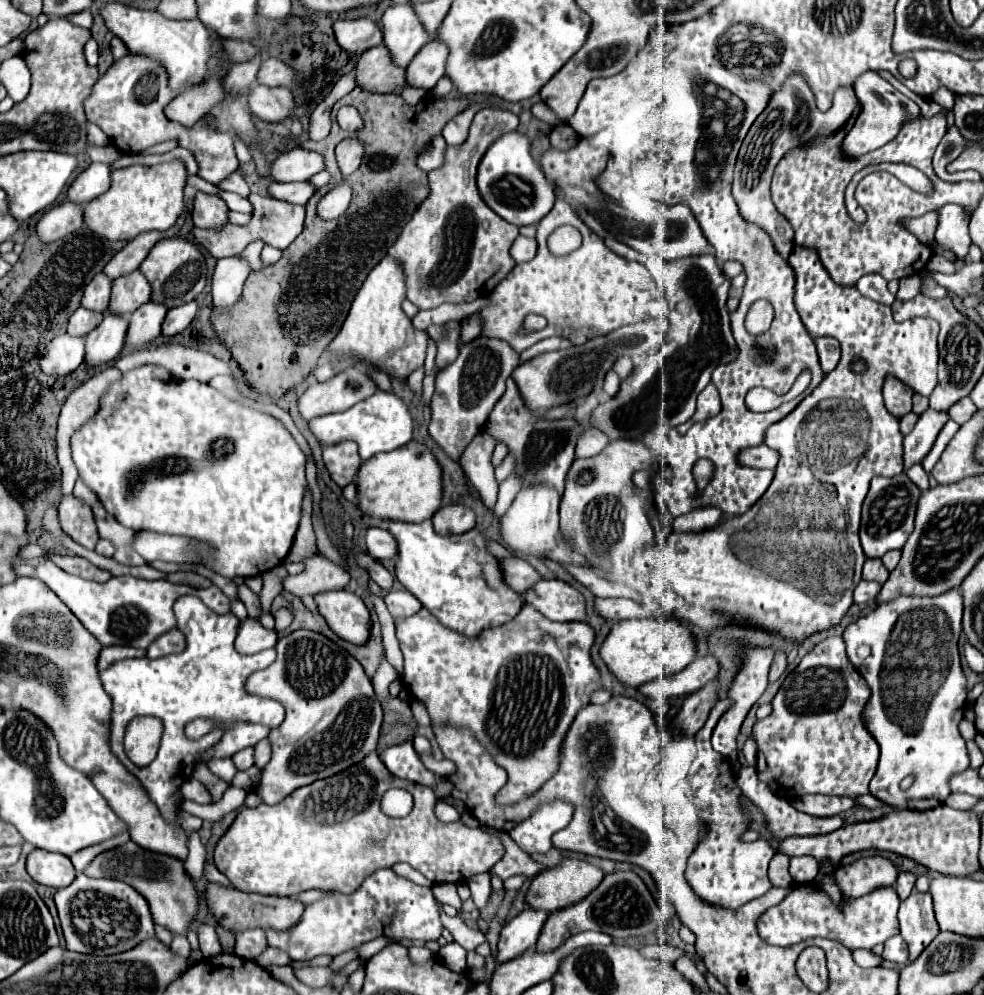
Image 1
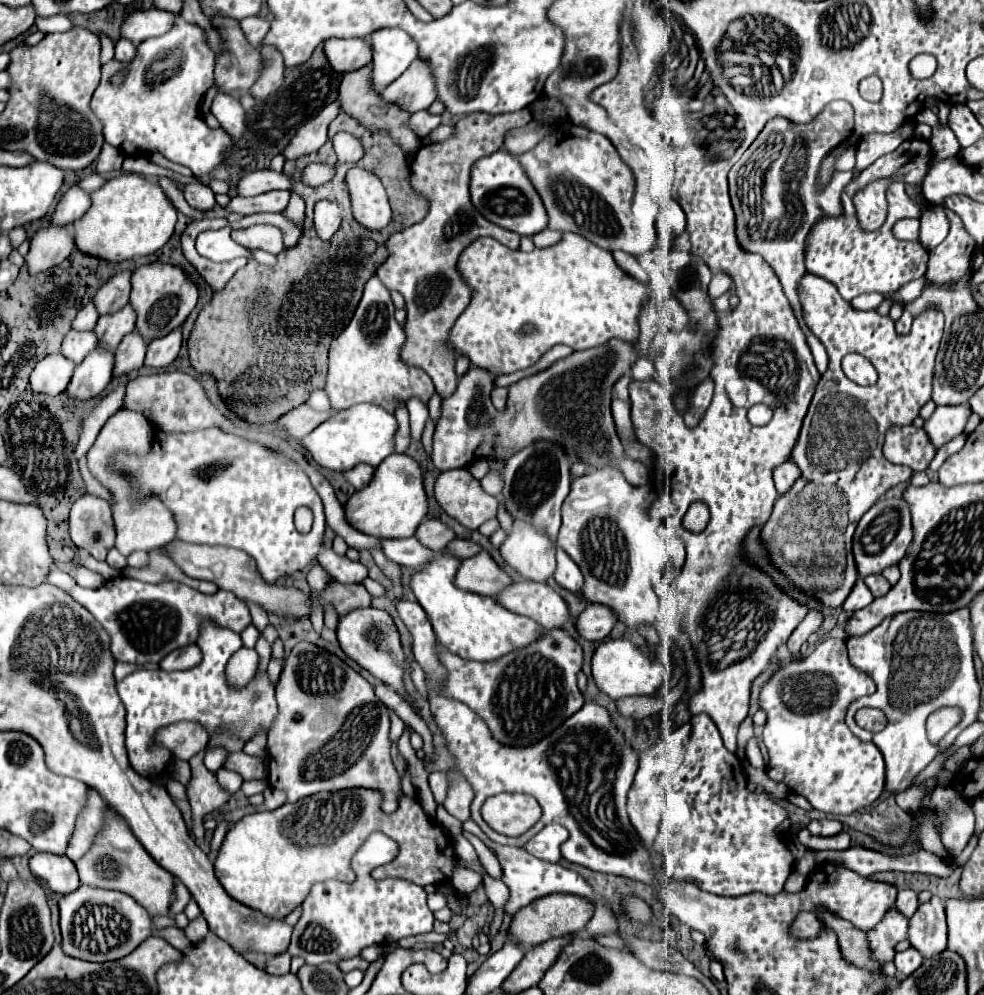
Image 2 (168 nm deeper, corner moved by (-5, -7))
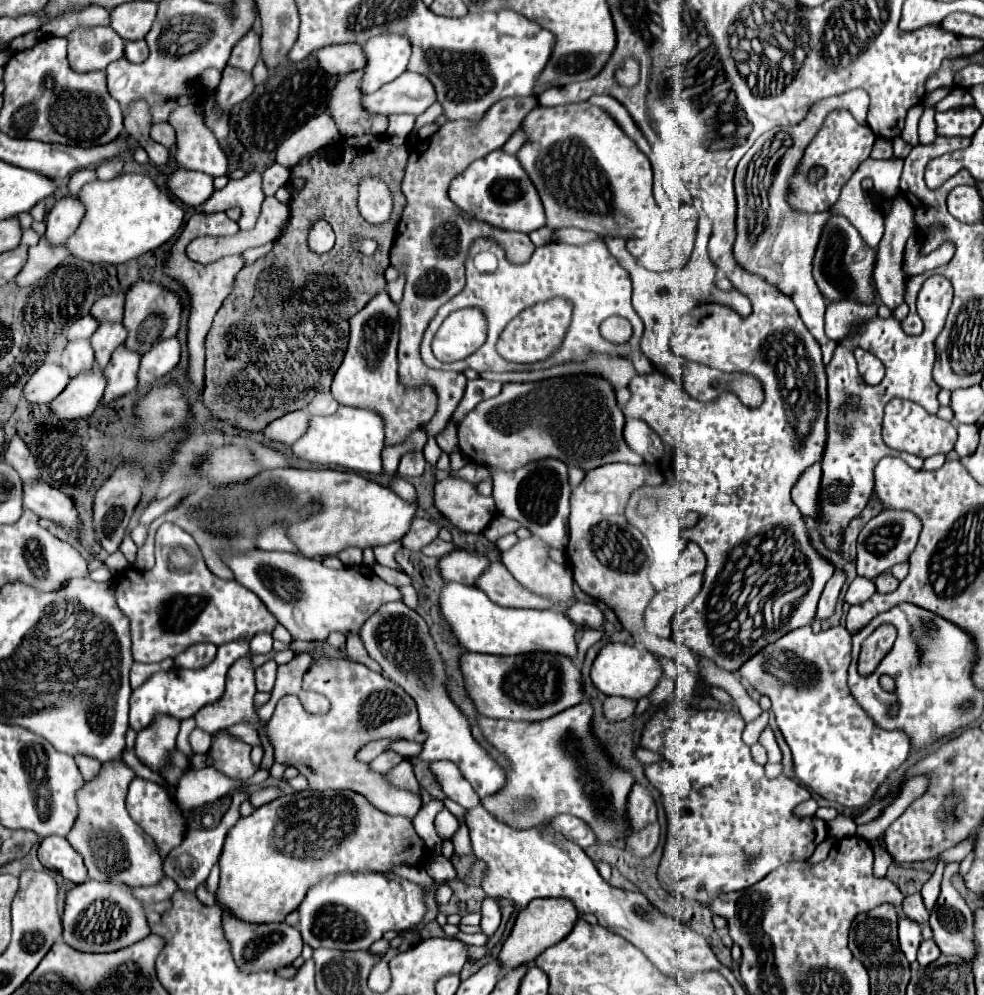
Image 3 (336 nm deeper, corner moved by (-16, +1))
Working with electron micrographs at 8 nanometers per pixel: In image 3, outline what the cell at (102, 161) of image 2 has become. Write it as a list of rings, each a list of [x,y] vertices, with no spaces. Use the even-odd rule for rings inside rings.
[[[110,159],[108,163],[102,163],[100,167],[96,167],[96,177],[98,179],[114,179],[120,175],[122,171],[122,159]]]

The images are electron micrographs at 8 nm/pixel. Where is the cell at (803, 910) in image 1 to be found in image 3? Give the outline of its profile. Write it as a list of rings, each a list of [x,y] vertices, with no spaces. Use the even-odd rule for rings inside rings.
[[[900,917],[900,927],[898,927],[898,937],[900,937],[900,947],[906,955],[906,959],[912,963],[916,961],[916,951],[920,947],[922,935],[920,935],[920,925],[912,923],[910,919]]]

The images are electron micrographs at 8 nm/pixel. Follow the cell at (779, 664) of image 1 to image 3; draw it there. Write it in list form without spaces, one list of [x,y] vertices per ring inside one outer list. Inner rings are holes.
[[[836,571],[830,581],[826,583],[824,591],[822,591],[822,597],[820,597],[820,603],[818,603],[818,613],[816,617],[818,619],[824,619],[824,617],[830,617],[834,613],[834,607],[836,607],[836,599],[840,595],[840,589],[846,581],[846,573],[844,571]]]

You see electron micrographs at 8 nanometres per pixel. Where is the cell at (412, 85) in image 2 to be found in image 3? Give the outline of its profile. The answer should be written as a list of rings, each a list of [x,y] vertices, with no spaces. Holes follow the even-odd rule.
[[[402,73],[398,79],[380,87],[378,91],[364,95],[362,107],[368,113],[392,115],[392,113],[408,113],[422,115],[436,101],[434,87],[424,75]]]

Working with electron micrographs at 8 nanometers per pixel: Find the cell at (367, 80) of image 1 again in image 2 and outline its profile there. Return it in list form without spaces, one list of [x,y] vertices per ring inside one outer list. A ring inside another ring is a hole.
[[[365,65],[357,71],[351,71],[351,73],[345,73],[343,75],[343,81],[341,81],[341,87],[339,87],[339,99],[337,99],[343,107],[343,111],[347,111],[349,115],[353,115],[359,123],[363,123],[365,127],[377,131],[377,129],[389,129],[391,137],[395,139],[395,143],[399,143],[407,153],[415,153],[419,147],[421,147],[421,141],[419,137],[409,129],[409,113],[403,111],[401,107],[395,107],[395,105],[389,105],[381,93],[377,93],[377,89],[371,85],[371,65]]]

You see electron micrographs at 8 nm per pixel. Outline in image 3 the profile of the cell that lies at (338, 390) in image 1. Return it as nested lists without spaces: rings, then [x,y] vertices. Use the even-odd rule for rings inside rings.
[[[292,411],[280,419],[274,419],[268,427],[264,427],[264,437],[282,445],[292,445],[300,435],[304,435],[308,427],[310,415],[306,411]]]

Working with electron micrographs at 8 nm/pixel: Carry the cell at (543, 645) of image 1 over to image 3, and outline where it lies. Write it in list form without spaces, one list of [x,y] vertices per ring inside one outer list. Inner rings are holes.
[[[466,653],[462,673],[468,691],[482,715],[512,721],[542,721],[582,701],[582,677],[574,661],[552,653],[526,653],[516,657]]]

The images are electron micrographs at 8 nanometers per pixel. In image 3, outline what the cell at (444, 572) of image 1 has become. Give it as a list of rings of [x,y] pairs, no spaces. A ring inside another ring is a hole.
[[[446,583],[440,607],[452,625],[462,647],[476,653],[520,655],[520,653],[558,653],[576,659],[576,625],[556,609],[504,609],[492,603],[484,591],[460,583]]]

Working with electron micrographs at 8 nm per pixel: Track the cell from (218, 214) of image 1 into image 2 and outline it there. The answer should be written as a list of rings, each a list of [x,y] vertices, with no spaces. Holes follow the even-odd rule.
[[[187,183],[185,185],[185,199],[187,203],[201,211],[201,213],[207,213],[207,211],[213,211],[217,207],[217,201],[215,201],[215,193],[207,187],[207,185],[199,185],[199,183]]]

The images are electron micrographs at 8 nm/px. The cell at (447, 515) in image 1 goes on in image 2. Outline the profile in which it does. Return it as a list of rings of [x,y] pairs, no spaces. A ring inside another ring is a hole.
[[[427,519],[417,529],[417,539],[431,551],[443,551],[457,535],[439,519]]]

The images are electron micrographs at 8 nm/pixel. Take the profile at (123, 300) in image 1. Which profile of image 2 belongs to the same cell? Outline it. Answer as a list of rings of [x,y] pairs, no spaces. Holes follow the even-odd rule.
[[[125,305],[123,309],[115,311],[115,313],[107,313],[101,315],[97,321],[97,337],[99,337],[99,345],[103,347],[117,347],[121,343],[121,339],[135,329],[135,321],[137,321],[137,313],[131,305]]]

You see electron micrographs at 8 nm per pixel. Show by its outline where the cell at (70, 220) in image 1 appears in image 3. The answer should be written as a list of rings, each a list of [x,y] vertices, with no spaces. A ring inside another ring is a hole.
[[[42,239],[36,247],[30,247],[28,261],[26,261],[26,265],[22,267],[22,271],[16,275],[14,283],[16,283],[18,287],[34,285],[34,283],[38,283],[44,275],[48,275],[56,265],[60,265],[66,257],[68,257],[66,247],[54,247],[54,249],[52,249],[52,247]]]

